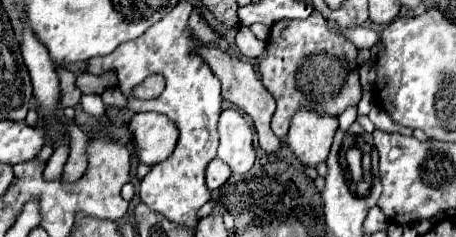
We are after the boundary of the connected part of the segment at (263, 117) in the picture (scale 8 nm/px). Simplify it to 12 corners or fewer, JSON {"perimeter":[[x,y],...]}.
{"perimeter":[[219,48],[199,54],[221,82],[223,100],[255,122],[259,146],[277,154],[273,96],[253,66]]}

